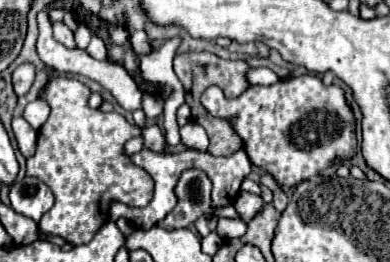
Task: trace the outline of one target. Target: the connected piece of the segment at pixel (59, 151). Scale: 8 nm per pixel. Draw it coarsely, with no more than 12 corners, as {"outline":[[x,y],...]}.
{"outline":[[55,78],[27,176],[55,204],[41,234],[87,244],[109,206],[145,206],[153,178],[123,144],[141,134]]}

